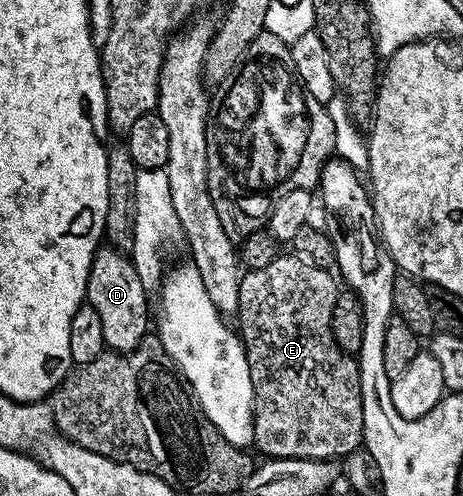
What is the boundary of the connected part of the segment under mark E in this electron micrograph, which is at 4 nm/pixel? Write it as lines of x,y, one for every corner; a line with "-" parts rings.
278,255
266,263
266,267
247,270
240,279
238,336
244,342
250,383
254,387
254,445
268,459
344,459
355,454
364,443
360,361
353,354
342,352
330,327
330,315
338,292
337,278
332,278
329,270
319,269
307,259
289,256

